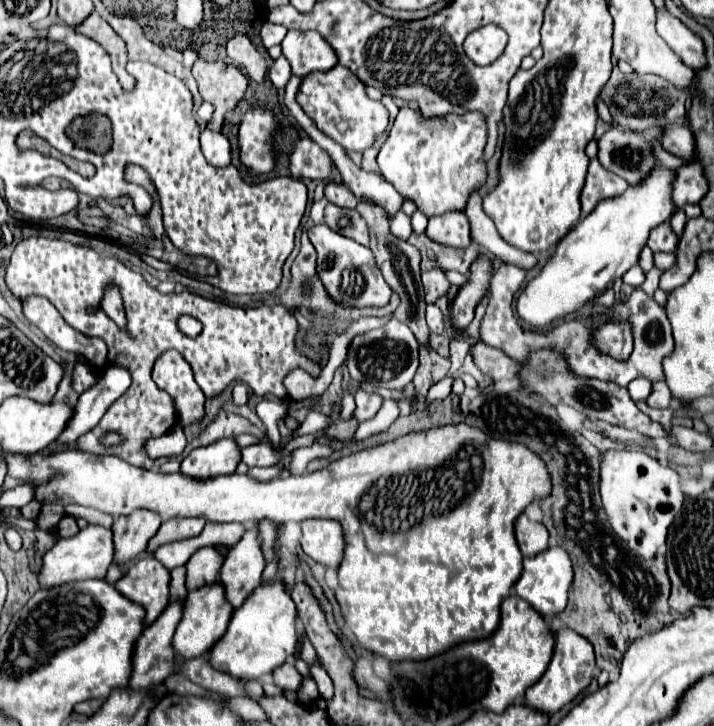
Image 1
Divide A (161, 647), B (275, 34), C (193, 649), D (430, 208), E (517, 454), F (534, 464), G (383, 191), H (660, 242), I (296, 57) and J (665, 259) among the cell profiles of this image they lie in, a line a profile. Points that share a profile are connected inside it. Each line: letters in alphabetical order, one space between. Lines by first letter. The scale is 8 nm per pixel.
A
B
C
D
E F
G
H
I
J

